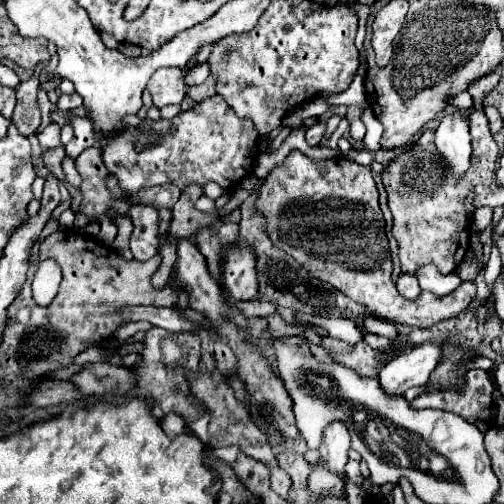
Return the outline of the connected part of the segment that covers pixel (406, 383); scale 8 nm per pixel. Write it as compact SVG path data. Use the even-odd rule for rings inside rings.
M426 341L416 345L412 351L406 351L392 359L380 371L380 387L388 395L404 395L410 387L420 387L428 383L430 373L438 365L442 355L440 341Z

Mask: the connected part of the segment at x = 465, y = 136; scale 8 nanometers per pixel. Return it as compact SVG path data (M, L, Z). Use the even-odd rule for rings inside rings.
M446 113L436 129L436 149L446 157L448 171L460 179L470 167L470 133L468 117L462 113Z

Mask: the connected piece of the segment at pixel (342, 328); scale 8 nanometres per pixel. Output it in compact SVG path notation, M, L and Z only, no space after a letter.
M294 312L295 318L301 322L311 322L317 326L326 329L332 338L346 341L350 344L356 344L363 340L364 334L353 320L325 318L317 314L307 314L303 312Z

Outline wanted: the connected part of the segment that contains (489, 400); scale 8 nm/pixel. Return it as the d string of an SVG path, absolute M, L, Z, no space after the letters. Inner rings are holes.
M482 369L468 371L468 383L462 391L432 391L422 393L410 401L412 409L444 409L448 413L456 413L462 419L474 423L482 433L486 433L492 425L492 409L494 409L494 383L488 373Z

